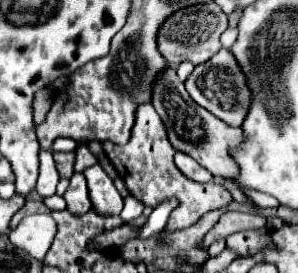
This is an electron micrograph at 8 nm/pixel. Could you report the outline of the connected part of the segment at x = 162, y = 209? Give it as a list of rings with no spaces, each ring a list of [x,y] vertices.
[[[168,198],[168,200],[164,200],[162,204],[158,204],[158,206],[152,210],[148,222],[142,226],[140,238],[148,238],[148,236],[152,236],[154,232],[160,232],[160,230],[166,226],[166,222],[168,222],[170,212],[172,212],[178,204],[180,204],[180,202],[178,202],[176,198]]]

